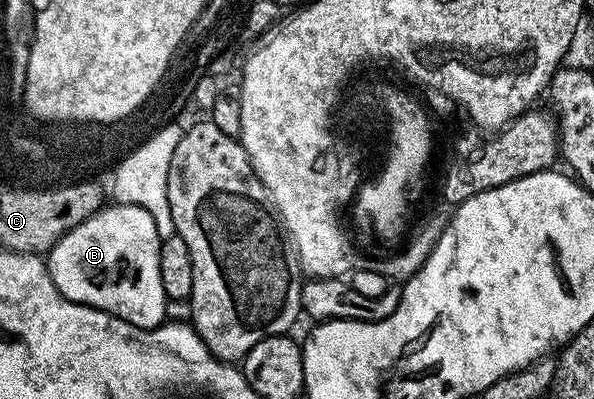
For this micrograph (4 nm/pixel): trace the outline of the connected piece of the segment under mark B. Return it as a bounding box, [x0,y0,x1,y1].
[46,204,166,330]

